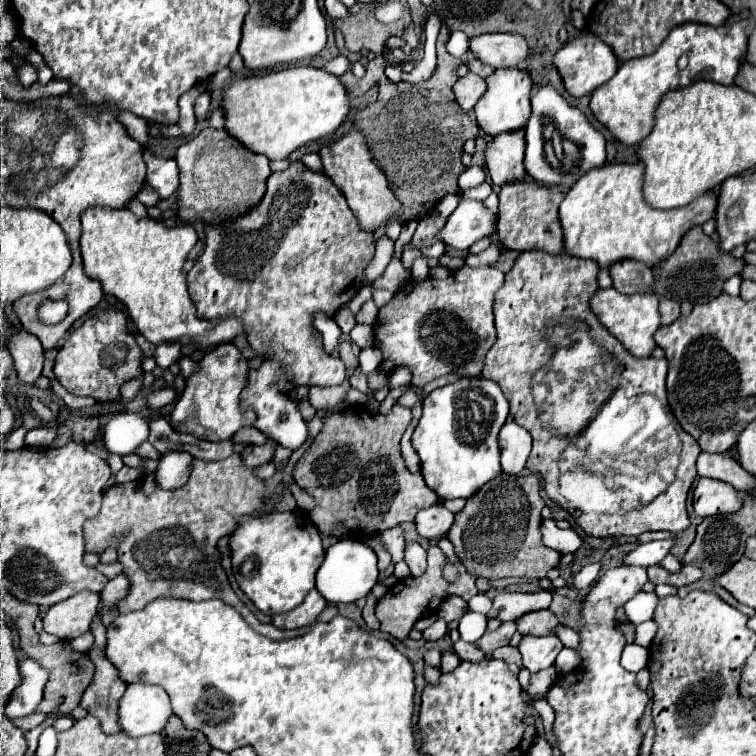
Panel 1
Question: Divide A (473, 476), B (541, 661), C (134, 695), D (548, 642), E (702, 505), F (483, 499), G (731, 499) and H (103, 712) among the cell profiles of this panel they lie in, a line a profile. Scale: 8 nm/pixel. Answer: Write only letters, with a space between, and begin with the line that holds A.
A
B D
C
E G
F
H

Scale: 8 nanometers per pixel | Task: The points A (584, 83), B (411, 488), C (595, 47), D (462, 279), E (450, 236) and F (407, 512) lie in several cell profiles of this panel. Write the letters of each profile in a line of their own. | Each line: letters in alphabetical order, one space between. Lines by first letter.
A C
B F
D
E

